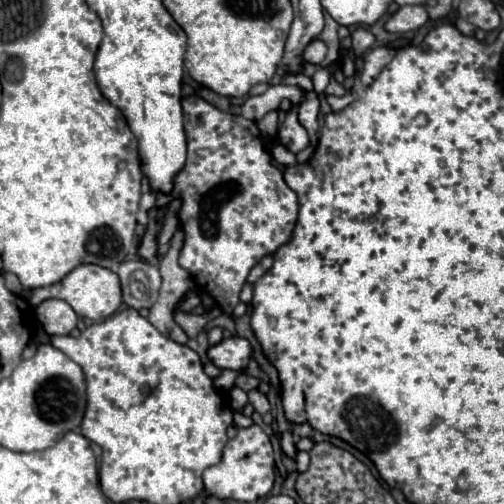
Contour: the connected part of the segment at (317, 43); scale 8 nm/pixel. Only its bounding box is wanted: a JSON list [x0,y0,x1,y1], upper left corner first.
[304,39,326,65]

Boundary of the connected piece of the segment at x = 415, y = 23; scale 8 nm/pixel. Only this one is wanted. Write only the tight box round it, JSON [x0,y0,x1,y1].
[384,5,428,33]

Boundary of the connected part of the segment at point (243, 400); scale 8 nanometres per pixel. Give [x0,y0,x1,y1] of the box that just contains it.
[230,386,248,411]

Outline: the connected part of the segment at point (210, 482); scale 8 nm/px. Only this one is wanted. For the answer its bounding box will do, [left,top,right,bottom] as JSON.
[202,425,274,501]

